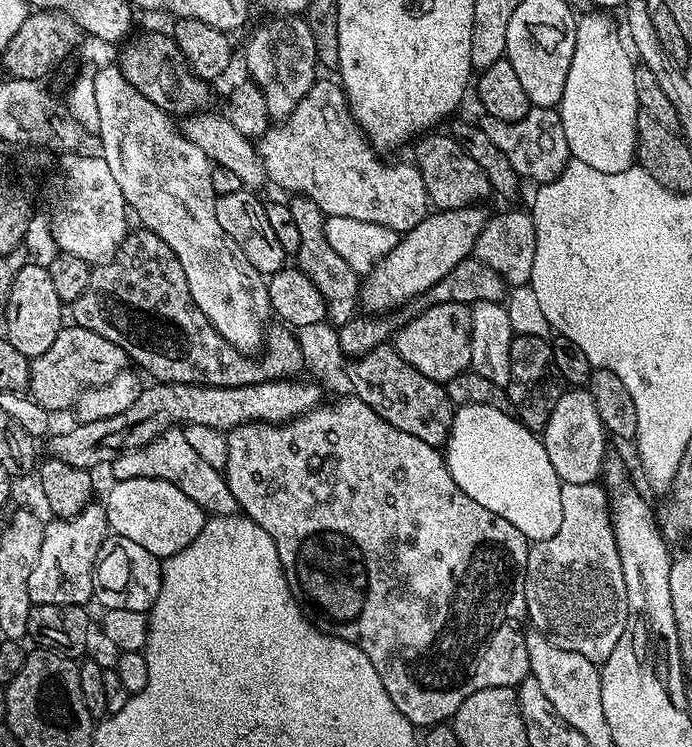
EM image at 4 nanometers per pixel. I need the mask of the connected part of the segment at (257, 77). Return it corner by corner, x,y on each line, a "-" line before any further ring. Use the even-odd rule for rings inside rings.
273,15
252,37
244,48
244,64
248,67
251,83
257,84
266,98
266,110
273,121
287,120
288,115
306,98
310,86
318,79
318,61
314,34
310,34
307,19
300,16

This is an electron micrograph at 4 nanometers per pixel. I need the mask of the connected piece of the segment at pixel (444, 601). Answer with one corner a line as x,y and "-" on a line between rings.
348,394
345,400
336,400
333,404
328,404
328,402
321,403
320,407
311,408
305,416
300,416
296,420
290,420
286,424
239,424
237,428
233,428
227,433
227,438
226,466
222,471
224,473
224,480
230,486
230,494
234,494
236,499
237,509
247,516
249,520
254,521
258,526
262,526
262,530
266,530
266,534
270,534
270,538
274,538
274,544
282,562
282,570
286,574
286,582
290,586
290,590
296,595
297,600
306,609
307,615
311,617
316,627
321,632
328,633
329,636
337,636
354,646
358,646
358,650
362,650
362,654
366,654
366,658
370,658
374,670
378,670
378,678
382,678
382,686
386,686
386,694
390,694
394,706
398,706
400,713
417,729
427,730
434,724
443,724
451,721
458,710
458,706
462,706
462,702
466,702
466,698
470,698
470,694
478,694
478,690
516,688
530,675
528,670
528,651
526,650
528,607
526,606
526,594
524,593
524,575
528,565
530,541
523,536
517,526
514,526
513,522
508,522
505,518
499,517
498,514
492,513
485,506
480,506
478,502
468,497
459,488
458,483
451,477
451,472
448,469
441,449
422,442
422,438
414,438
414,434
406,434
406,430
398,430
398,426
390,426
390,422
386,422
386,418
382,418
369,404
362,402
354,394

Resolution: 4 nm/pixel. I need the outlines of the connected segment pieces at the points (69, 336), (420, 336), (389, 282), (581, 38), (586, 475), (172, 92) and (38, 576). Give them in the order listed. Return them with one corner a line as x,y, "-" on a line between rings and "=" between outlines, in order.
64,326
61,327
58,338
54,338
50,350
46,350
46,354
35,357
31,361
28,392
32,399
38,402
38,406
45,408
49,414
56,414
56,412
62,411
63,408
71,409
75,405
78,394
82,394
88,388
102,386
106,382
110,382
110,378
125,372
129,364
128,353
122,350
122,346
114,346
114,342
102,338
102,334
85,328
=
442,302
424,308
422,314
405,319
403,323
395,333
394,347
420,374
447,385
455,376
472,368
472,309
469,305
=
471,204
465,208
442,208
429,211
428,216
422,218
422,222
414,226
414,230
403,233
397,239
394,250
386,254
386,258
377,262
372,271
363,277
360,290
360,304
363,311
368,314
388,314
399,309
400,305
405,304
407,300
412,300
419,292
430,290
430,286
446,278
446,274
450,274
450,270
454,270
458,262
469,259
475,253
478,234
482,234
489,219
490,212
480,204
=
591,11
576,22
574,58
570,58
570,74
566,74
566,90
562,90
558,111
569,153
586,166
618,174
637,163
636,119
641,111
634,88
637,65
629,45
620,41
620,32
608,17
611,15
=
569,387
562,398
558,398
558,406
554,406
554,414
550,414
542,430
542,441
551,465
563,483
591,484
603,473
604,462
610,452
610,437
604,431
602,418
598,418
598,406
594,406
594,398
587,387
=
144,32
133,35
119,49
118,66
130,86
138,90
145,98
150,98
154,106
176,118
187,118
193,112
209,107
208,99
212,92
209,81
202,80
192,73
192,69
184,63
182,50
176,44
175,35
164,32
=
100,502
85,504
73,516
49,519
44,525
42,550
38,550
38,562
34,562
34,570
30,570
32,605
87,605
93,599
92,583
98,550
102,550
102,542
109,534
106,510

